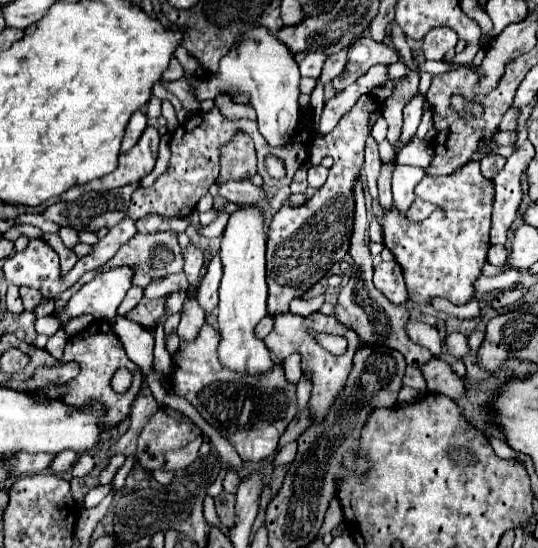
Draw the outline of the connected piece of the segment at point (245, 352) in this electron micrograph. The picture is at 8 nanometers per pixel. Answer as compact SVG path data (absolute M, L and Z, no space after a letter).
M242 204L230 214L230 220L222 232L220 240L220 260L222 260L222 282L220 282L220 302L218 302L218 324L222 342L218 348L220 362L234 372L268 372L274 362L262 340L254 336L254 326L268 314L266 312L266 230L264 212L258 204Z

